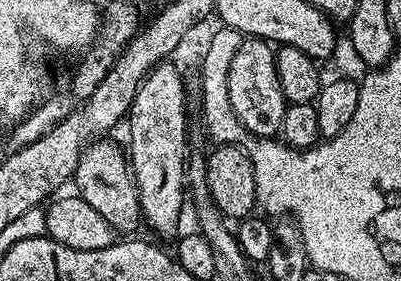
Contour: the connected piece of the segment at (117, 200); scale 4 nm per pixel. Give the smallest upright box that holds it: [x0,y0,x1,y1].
[73,139,143,235]

